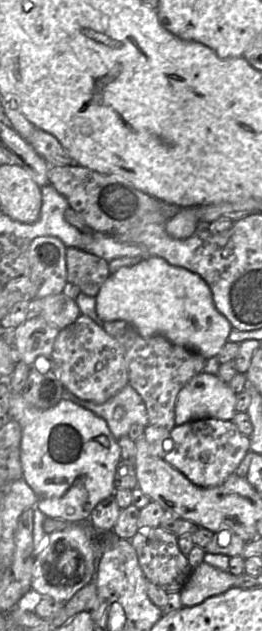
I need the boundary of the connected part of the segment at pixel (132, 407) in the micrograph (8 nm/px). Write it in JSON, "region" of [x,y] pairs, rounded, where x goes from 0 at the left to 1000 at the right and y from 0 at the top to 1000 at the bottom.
{"region":[[[496,609],[389,640],[309,634],[252,616],[240,632],[267,634],[393,662],[447,697],[489,691],[492,680],[508,672],[534,672],[550,677],[569,672],[553,639]]]}

